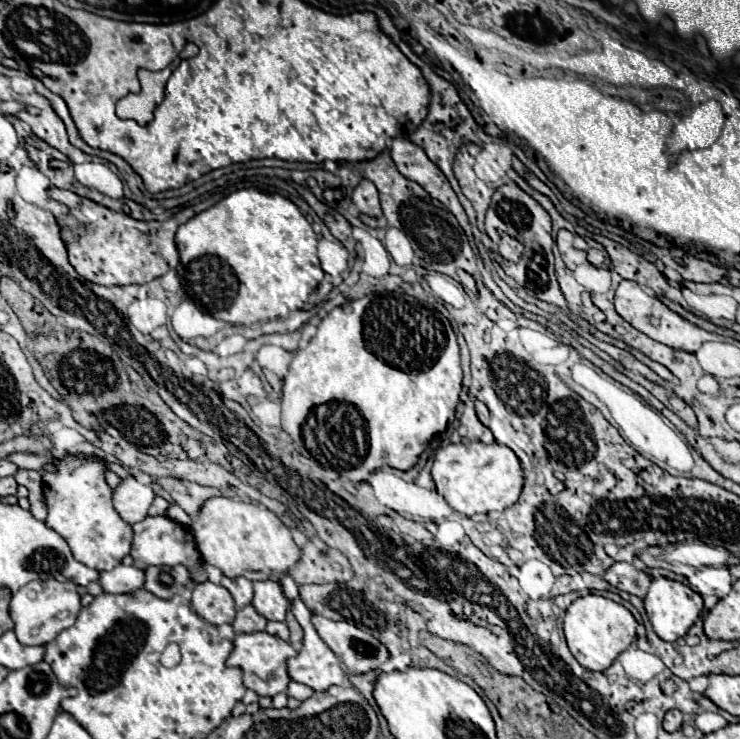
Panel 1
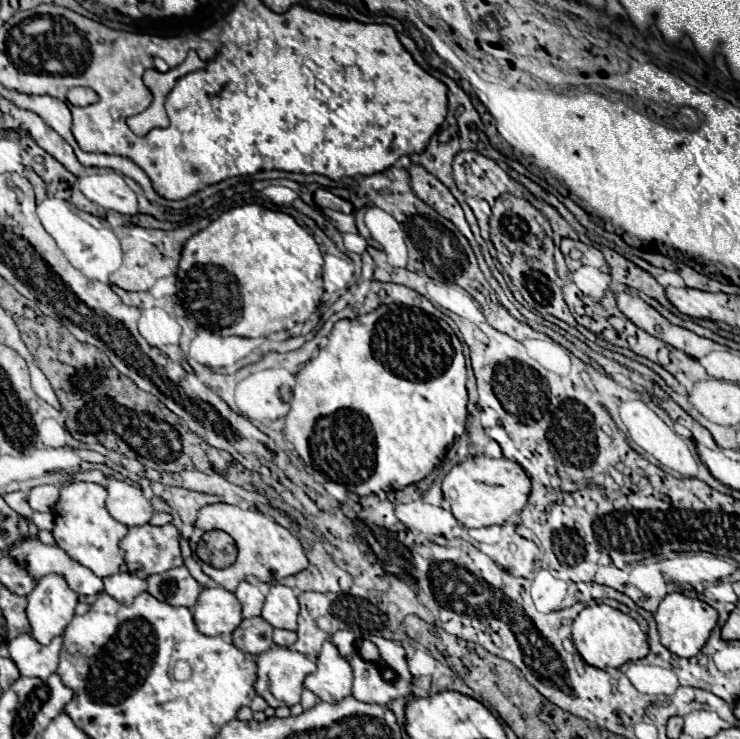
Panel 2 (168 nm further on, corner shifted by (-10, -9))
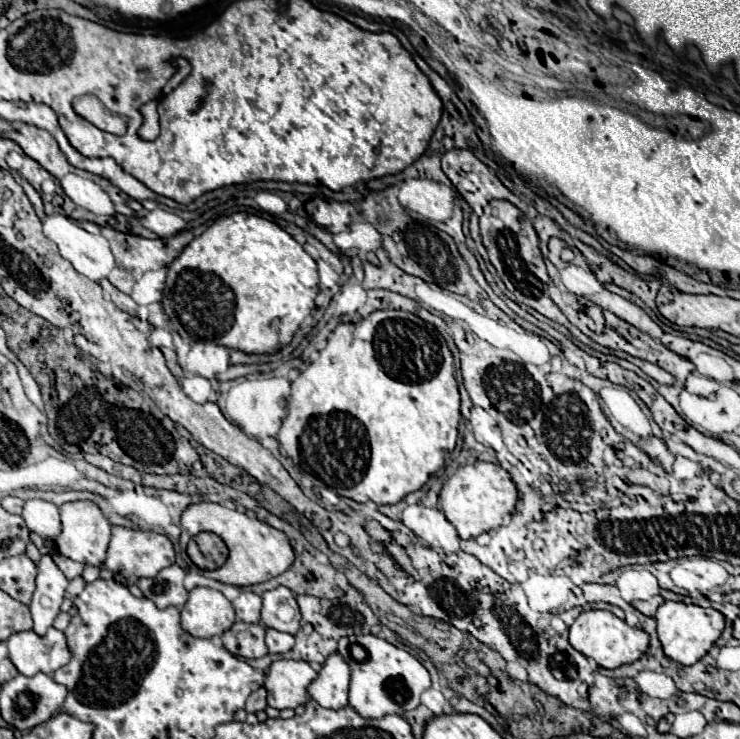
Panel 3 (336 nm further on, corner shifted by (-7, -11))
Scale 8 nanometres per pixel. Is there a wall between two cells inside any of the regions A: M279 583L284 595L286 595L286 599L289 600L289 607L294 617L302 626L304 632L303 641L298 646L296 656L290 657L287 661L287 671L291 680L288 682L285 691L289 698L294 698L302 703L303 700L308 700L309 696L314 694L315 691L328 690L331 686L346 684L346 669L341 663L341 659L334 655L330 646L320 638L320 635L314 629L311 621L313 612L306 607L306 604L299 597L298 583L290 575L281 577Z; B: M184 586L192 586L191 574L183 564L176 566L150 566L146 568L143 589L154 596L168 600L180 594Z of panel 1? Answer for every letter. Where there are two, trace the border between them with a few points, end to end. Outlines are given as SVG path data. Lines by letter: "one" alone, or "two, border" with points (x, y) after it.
A: two, border (291, 680), (294, 679), (304, 683), (314, 691)
B: one

